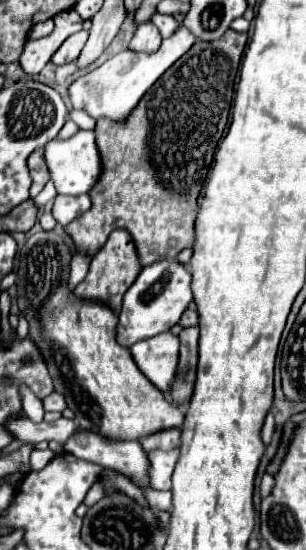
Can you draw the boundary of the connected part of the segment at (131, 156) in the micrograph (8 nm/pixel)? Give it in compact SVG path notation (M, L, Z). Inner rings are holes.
M228 29L222 39L196 41L194 47L150 87L124 123L112 123L108 119L96 121L94 133L102 159L102 175L88 193L92 199L90 211L64 227L80 253L88 257L96 255L90 261L88 275L74 289L76 297L108 303L108 307L118 313L122 295L138 277L140 265L150 265L158 259L174 259L182 249L194 243L198 195L228 123L246 39L246 33Z

